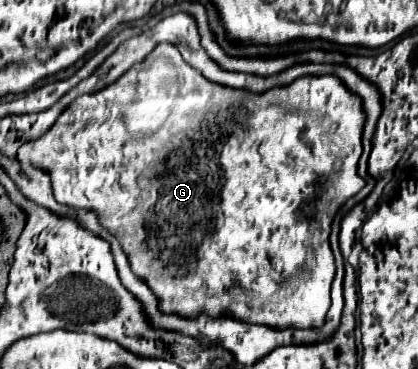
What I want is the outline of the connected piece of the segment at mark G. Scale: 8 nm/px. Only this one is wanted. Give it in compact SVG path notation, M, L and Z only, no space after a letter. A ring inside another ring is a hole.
M159 43L153 49L153 53L143 63L133 65L129 69L129 73L137 73L137 77L135 77L137 97L131 107L123 109L123 117L127 117L127 129L129 129L129 133L141 133L141 135L157 133L157 145L151 145L151 149L143 149L139 153L119 153L119 157L115 157L115 153L107 153L111 129L107 129L107 99L101 97L101 91L99 91L95 95L87 95L87 97L73 101L41 139L29 141L19 149L17 159L29 161L31 165L37 165L39 169L49 173L53 197L57 199L57 203L67 205L67 207L91 209L91 211L99 213L99 223L103 227L107 227L107 231L115 239L119 239L119 243L129 259L131 271L139 279L143 279L149 285L149 289L151 289L151 283L155 281L155 277L153 277L155 253L159 253L159 249L179 249L179 229L187 229L187 233L191 233L191 245L195 245L195 257L199 257L199 273L203 273L203 289L179 289L179 285L175 285L175 281L179 281L179 273L175 273L175 269L171 269L171 273L159 273L159 277L163 277L163 285L167 285L167 289L175 289L175 293L191 293L191 297L195 297L195 301L215 301L215 305L219 305L219 309L223 309L223 313L235 313L235 309L247 309L247 313L251 313L251 309L255 309L255 305L259 305L259 309L263 309L263 313L267 313L267 301L275 301L275 291L295 291L295 301L287 301L287 309L283 309L283 313L287 313L287 325L283 325L283 313L279 313L279 329L323 327L327 311L331 307L331 283L335 277L335 259L333 259L333 251L328 240L331 235L331 223L333 223L335 215L339 213L339 209L345 205L345 201L351 199L353 195L357 195L367 183L363 177L357 175L357 163L363 153L361 137L363 137L363 125L365 125L363 123L365 109L363 109L361 97L355 95L335 75L299 77L285 87L271 87L265 93L253 93L247 89L225 87L225 85L209 81L207 77L203 77L203 83L199 87L191 89L191 77L195 77L197 71L191 69L191 65L187 65L183 61L179 49L171 43ZM183 217L187 217L187 225L179 225L179 221L183 221Z

